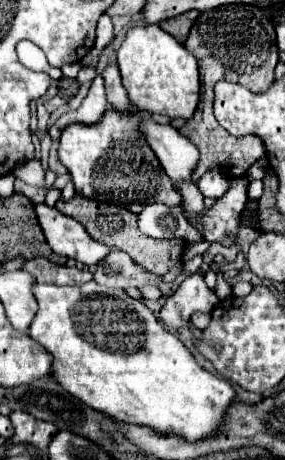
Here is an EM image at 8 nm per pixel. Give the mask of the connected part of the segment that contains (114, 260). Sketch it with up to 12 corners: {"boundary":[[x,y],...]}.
{"boundary":[[116,250],[96,268],[102,286],[160,286],[126,252]]}

